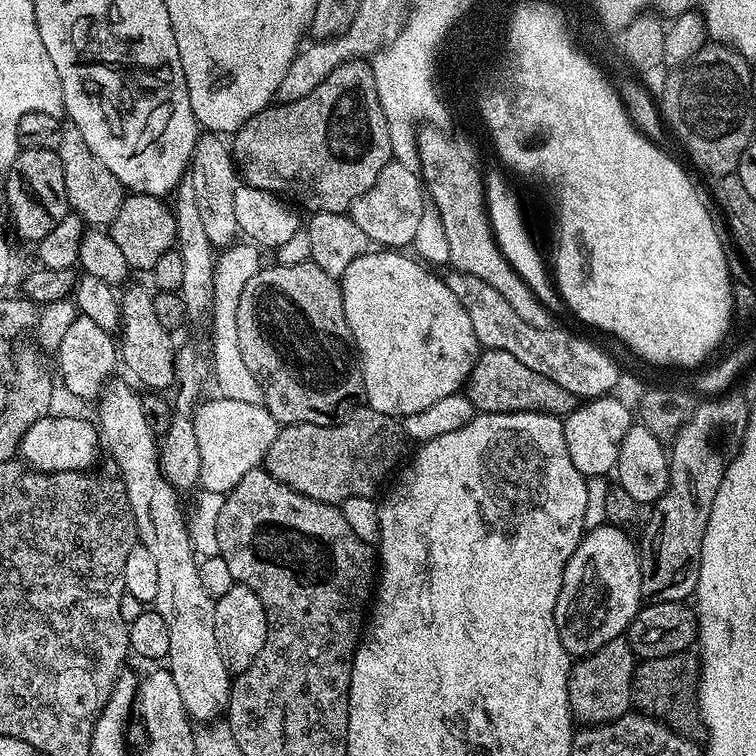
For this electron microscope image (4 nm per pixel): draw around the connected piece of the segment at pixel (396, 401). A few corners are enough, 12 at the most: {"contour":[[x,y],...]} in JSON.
{"contour":[[369,250],[342,277],[367,407],[461,391],[482,351],[431,267]]}

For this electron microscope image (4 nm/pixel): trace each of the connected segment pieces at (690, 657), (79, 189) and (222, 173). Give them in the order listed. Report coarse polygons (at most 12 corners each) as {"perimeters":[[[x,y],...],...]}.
{"perimeters":[[[691,651],[640,660],[635,711],[705,739],[700,661]],[[76,124],[56,149],[69,207],[91,227],[111,225],[126,189]],[[201,131],[186,176],[206,238],[238,236],[229,141]]]}

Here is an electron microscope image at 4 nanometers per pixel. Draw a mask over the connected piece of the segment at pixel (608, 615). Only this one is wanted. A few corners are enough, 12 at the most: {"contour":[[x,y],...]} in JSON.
{"contour":[[625,529],[585,531],[562,574],[556,625],[569,656],[624,636],[642,607]]}

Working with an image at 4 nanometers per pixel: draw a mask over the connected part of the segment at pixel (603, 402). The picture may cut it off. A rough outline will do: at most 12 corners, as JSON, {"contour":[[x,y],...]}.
{"contour":[[616,394],[563,417],[570,462],[585,476],[615,469],[634,412]]}

